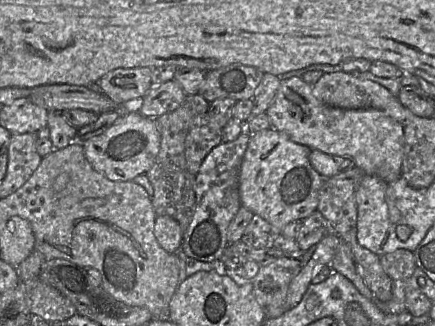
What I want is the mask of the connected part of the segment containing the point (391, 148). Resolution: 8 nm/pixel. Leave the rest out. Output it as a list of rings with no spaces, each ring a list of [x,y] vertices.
[[[301,77],[283,80],[276,97],[267,110],[272,128],[286,134],[293,142],[304,145],[310,150],[341,157],[350,157],[356,167],[362,169],[366,175],[373,175],[390,183],[402,176],[402,162],[404,157],[404,129],[395,119],[377,109],[342,109],[326,105],[319,101],[312,93],[312,86]]]

